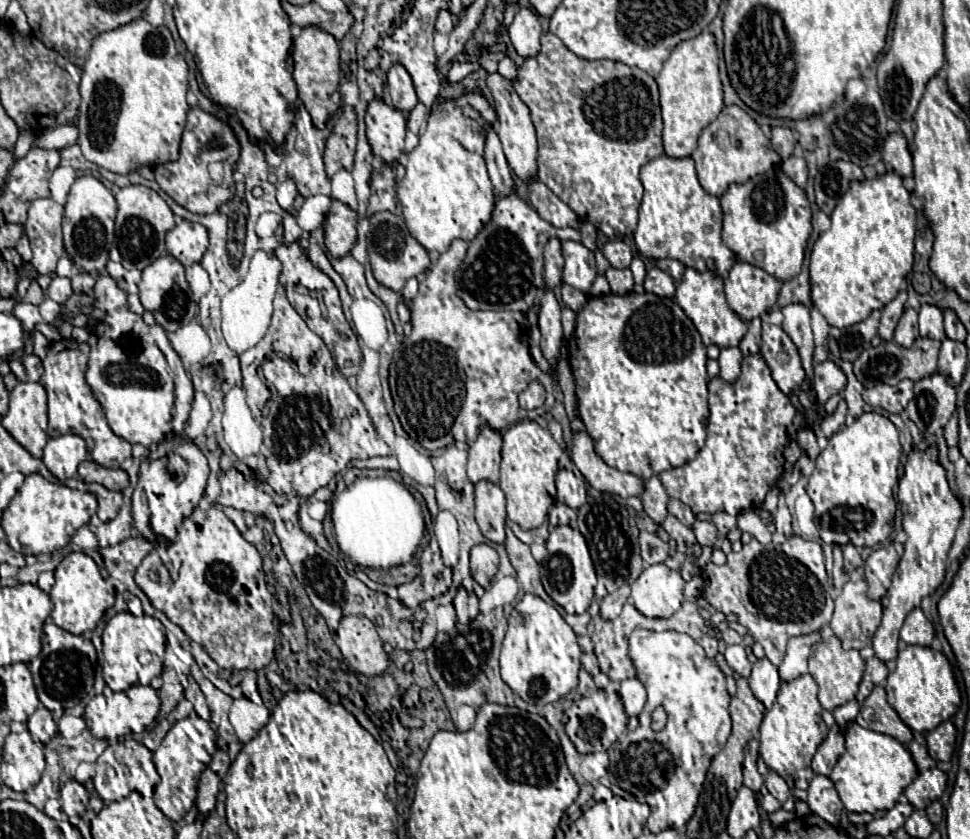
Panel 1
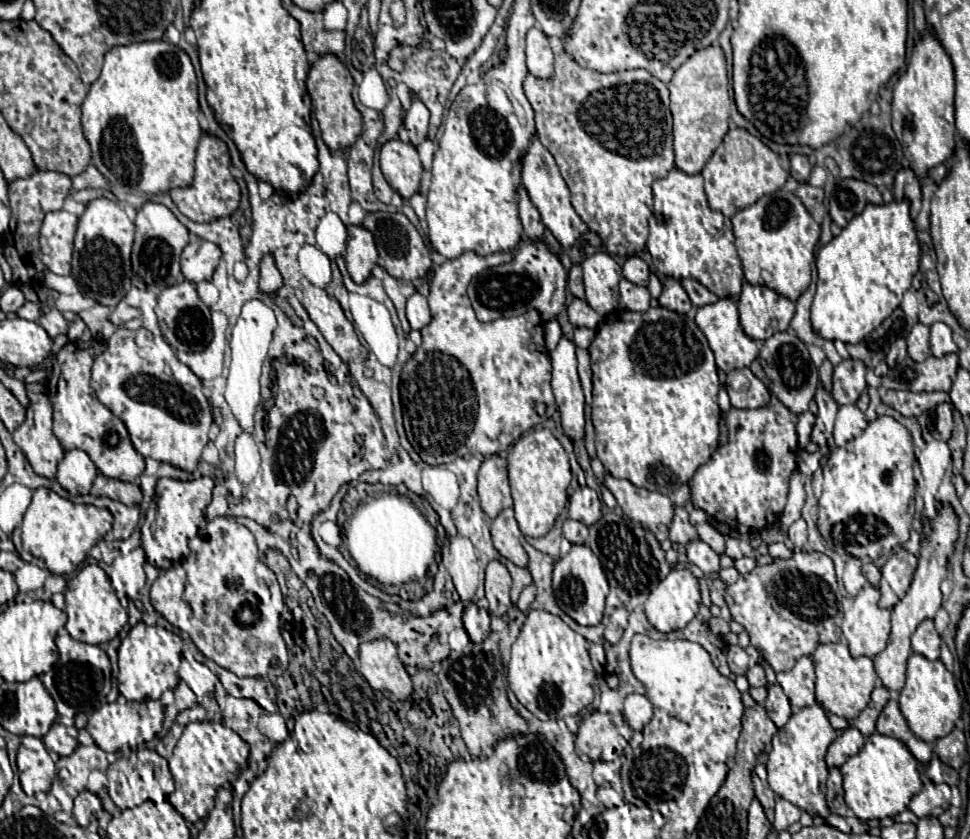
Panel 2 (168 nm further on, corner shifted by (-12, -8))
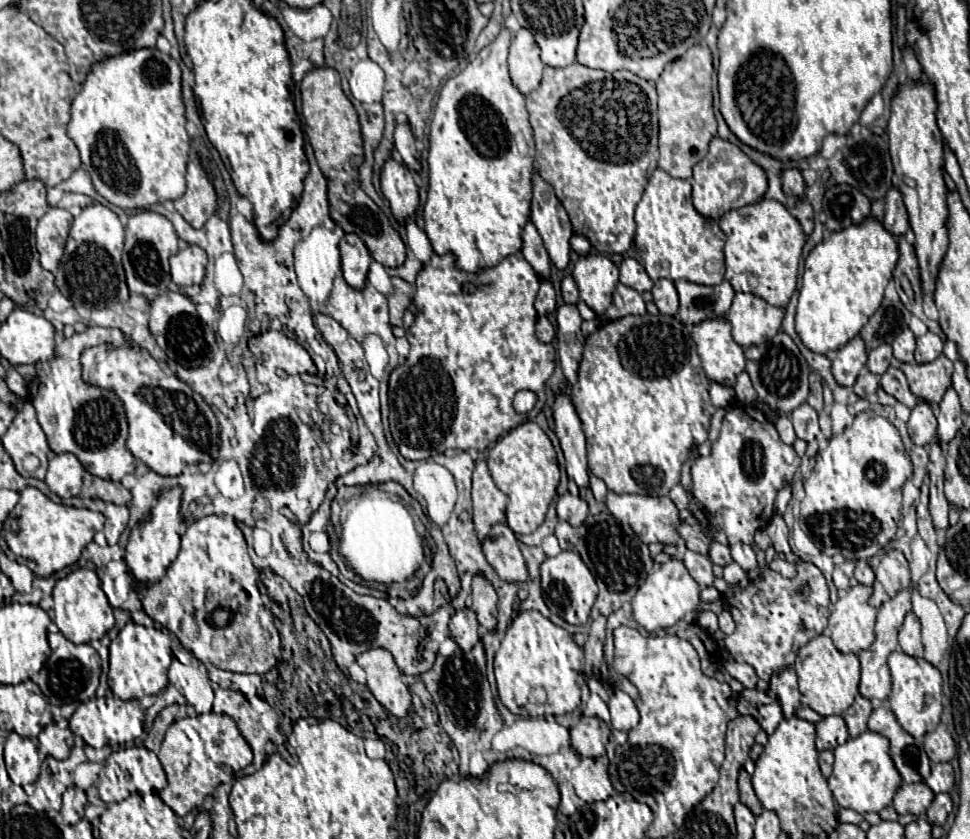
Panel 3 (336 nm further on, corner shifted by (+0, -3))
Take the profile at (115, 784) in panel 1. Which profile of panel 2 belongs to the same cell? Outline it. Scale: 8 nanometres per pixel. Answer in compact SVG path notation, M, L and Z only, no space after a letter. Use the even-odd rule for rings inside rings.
M140 748L132 752L129 757L122 757L115 761L108 768L107 775L108 794L121 810L134 808L146 800L163 802L175 790L167 760L156 751L147 748Z

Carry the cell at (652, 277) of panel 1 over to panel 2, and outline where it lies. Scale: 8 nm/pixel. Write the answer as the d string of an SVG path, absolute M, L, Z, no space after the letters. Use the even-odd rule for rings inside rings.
M666 278L662 284L662 296L658 298L660 306L678 312L678 314L688 314L692 310L692 302L686 294L686 290L682 288L682 284L674 278Z

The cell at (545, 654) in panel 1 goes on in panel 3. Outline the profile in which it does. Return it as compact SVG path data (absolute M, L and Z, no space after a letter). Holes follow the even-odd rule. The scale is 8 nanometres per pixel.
M522 611L496 651L494 673L500 701L512 713L520 717L564 715L580 705L580 689L586 683L584 651L568 631L554 625L542 613Z

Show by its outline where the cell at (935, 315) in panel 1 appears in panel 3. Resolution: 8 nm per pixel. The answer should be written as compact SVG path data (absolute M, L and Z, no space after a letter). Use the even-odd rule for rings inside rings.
M932 331L924 333L922 337L916 339L916 361L918 363L934 361L942 353L942 347L944 347L944 343L936 333L932 333Z

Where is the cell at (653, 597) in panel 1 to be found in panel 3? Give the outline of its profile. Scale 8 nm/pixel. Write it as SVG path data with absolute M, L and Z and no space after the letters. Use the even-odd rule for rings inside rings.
M670 559L668 563L658 565L648 575L644 585L638 589L636 597L632 599L634 619L638 621L638 625L642 625L650 633L660 631L660 629L668 629L668 627L676 625L686 613L690 613L698 607L698 603L700 603L698 595L700 595L700 585L690 577L684 563L678 559Z

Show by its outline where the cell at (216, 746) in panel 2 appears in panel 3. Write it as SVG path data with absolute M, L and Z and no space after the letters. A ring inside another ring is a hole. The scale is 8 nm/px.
M208 713L172 723L158 751L158 759L168 777L168 785L160 791L160 799L178 817L184 817L186 813L200 809L204 797L214 793L220 783L230 781L236 771L250 765L252 751L228 715Z

